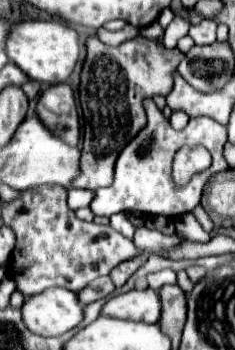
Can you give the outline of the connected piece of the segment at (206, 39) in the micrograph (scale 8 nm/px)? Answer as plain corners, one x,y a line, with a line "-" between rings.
202,21
198,25
190,27
188,33
196,45
210,45
216,41
216,23
214,21

